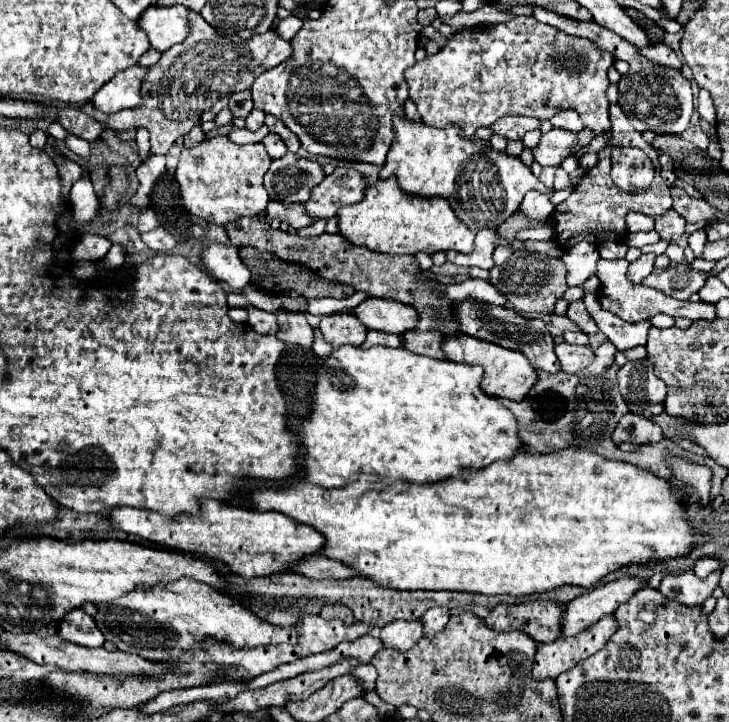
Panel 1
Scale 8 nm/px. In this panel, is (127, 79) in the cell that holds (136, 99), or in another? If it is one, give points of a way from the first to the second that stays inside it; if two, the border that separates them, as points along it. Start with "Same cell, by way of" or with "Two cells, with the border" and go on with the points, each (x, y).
Same cell, by way of (131, 91)

